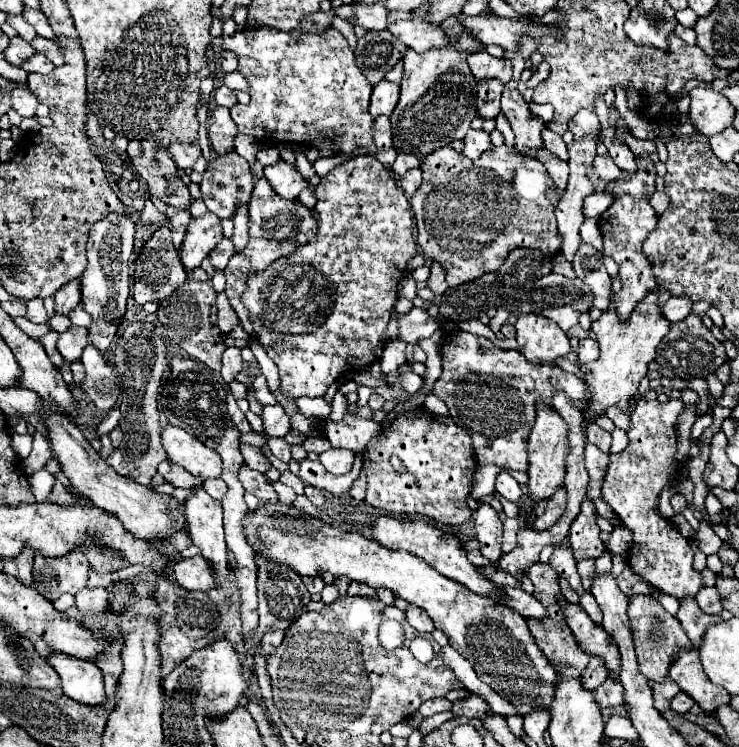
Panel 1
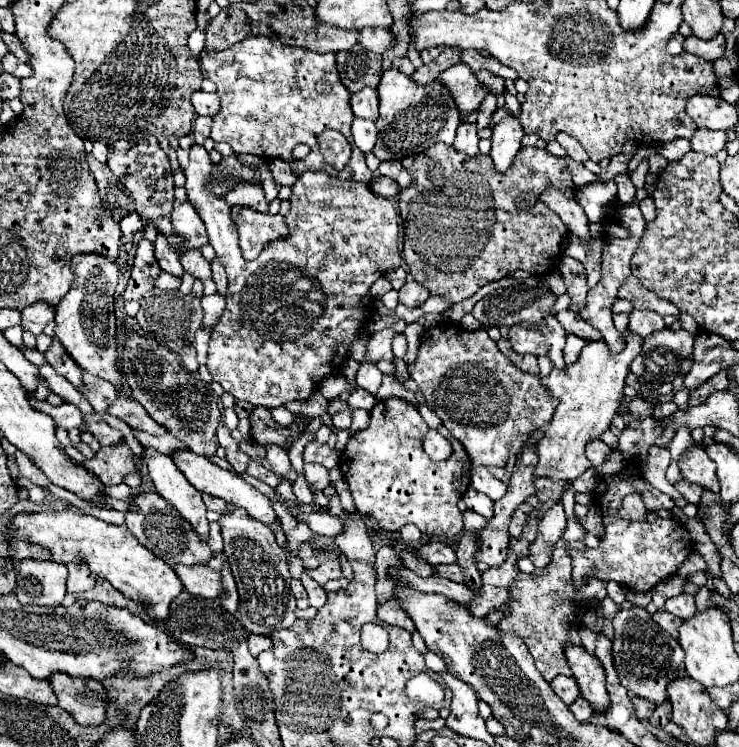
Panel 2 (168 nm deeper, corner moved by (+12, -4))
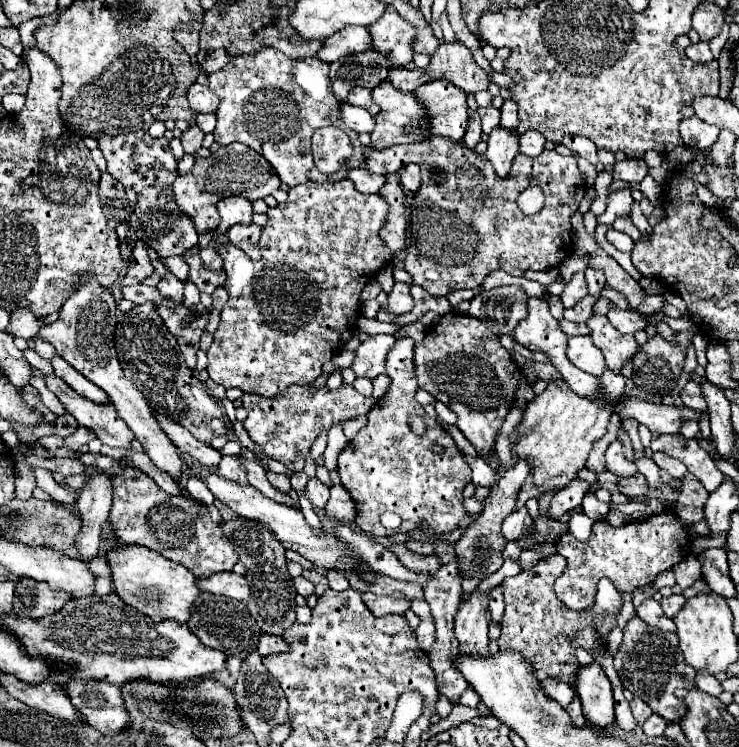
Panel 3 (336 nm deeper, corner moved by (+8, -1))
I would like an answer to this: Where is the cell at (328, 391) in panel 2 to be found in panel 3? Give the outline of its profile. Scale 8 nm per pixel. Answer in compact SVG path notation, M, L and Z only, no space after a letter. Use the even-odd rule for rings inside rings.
M386 334L366 338L356 350L356 358L352 362L354 374L366 376L370 380L384 374L386 372L386 356L388 356L388 350L392 350L394 344L396 344L396 338L386 336Z

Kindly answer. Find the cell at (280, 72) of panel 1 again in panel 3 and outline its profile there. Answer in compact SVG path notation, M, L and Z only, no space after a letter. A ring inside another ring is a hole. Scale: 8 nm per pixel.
M260 48L256 54L242 54L232 58L228 66L224 66L218 72L208 74L210 80L210 90L220 96L220 106L218 106L218 126L214 128L214 138L218 144L226 146L232 142L242 142L256 150L260 156L264 156L270 166L276 170L280 182L292 186L304 184L308 180L312 182L338 182L347 178L342 172L348 172L352 168L364 168L364 146L358 140L358 134L348 134L352 144L354 144L354 156L346 165L346 170L340 170L334 176L324 176L318 172L318 168L312 168L312 152L310 152L310 138L316 128L322 126L340 126L344 128L344 122L340 122L340 100L332 94L332 84L328 78L330 64L320 62L320 58L288 58L286 54L280 54L280 50L272 48Z

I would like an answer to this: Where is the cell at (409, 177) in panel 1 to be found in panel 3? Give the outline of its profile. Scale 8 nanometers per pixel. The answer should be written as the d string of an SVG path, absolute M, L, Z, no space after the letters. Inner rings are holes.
M356 168L356 170L350 170L348 172L348 178L354 182L354 186L364 192L364 194L376 194L380 190L380 186L384 186L384 176L380 174L372 174L370 170L362 170L362 168Z

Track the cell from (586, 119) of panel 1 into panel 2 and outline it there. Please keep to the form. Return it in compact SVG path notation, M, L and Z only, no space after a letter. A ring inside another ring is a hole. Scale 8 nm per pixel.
M558 133L556 141L566 149L566 155L576 159L576 161L586 161L588 159L588 153L584 151L584 147L574 139L574 137L568 137L566 133Z

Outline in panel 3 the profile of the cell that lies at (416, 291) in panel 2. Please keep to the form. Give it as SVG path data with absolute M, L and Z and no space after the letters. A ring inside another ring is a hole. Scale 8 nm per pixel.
M396 282L392 292L388 294L388 304L386 310L392 314L406 314L412 310L414 300L410 296L410 288L412 284L404 284L404 282Z

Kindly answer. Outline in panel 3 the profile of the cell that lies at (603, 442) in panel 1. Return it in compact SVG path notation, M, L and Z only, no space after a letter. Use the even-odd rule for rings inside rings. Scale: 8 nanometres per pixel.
M614 440L606 450L606 470L610 470L616 476L632 476L638 472L636 464L626 460L622 452L622 444L618 440Z

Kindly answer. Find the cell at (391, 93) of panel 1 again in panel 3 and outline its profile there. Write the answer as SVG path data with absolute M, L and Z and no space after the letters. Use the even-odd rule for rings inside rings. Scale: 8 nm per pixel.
M356 88L356 90L352 90L352 92L348 94L348 100L346 100L346 102L354 104L354 106L366 108L372 116L376 116L376 114L380 112L378 106L372 102L372 96L370 96L370 90L368 90L368 88Z

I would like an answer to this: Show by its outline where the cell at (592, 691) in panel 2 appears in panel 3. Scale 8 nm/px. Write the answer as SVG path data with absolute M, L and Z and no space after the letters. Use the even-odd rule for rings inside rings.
M598 662L580 666L576 672L576 694L582 700L582 712L596 728L606 728L614 722L612 686Z

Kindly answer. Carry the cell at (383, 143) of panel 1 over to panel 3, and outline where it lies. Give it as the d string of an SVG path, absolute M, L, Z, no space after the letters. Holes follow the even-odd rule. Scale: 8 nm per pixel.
M348 102L342 104L342 114L340 118L346 122L346 126L358 134L372 134L372 126L376 126L376 120L368 110L352 106Z

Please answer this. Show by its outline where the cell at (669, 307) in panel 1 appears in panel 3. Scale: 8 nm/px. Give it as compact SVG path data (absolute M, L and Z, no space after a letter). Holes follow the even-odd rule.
M612 308L608 312L608 320L622 334L636 334L638 330L646 330L648 328L644 318L640 318L640 314L636 314L634 310L618 310L618 308L614 310Z

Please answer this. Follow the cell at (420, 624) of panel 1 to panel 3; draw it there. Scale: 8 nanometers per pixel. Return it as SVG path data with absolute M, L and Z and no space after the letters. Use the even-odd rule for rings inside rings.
M364 594L362 596L366 606L374 616L386 616L386 614L406 614L410 608L408 598L394 598L394 596L376 596L376 594Z

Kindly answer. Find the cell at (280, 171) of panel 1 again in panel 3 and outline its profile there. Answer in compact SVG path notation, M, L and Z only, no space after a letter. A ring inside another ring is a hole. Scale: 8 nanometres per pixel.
M228 196L218 202L220 212L220 224L217 230L226 232L234 224L250 224L252 222L252 202L244 196Z

